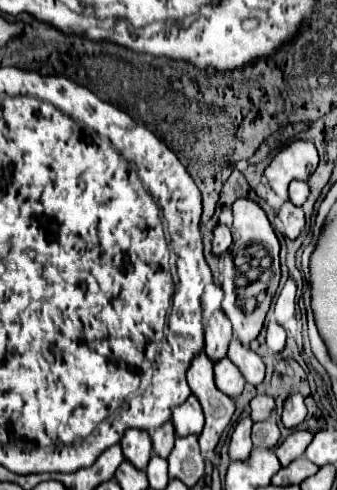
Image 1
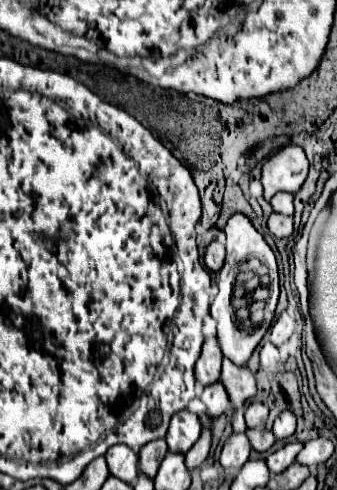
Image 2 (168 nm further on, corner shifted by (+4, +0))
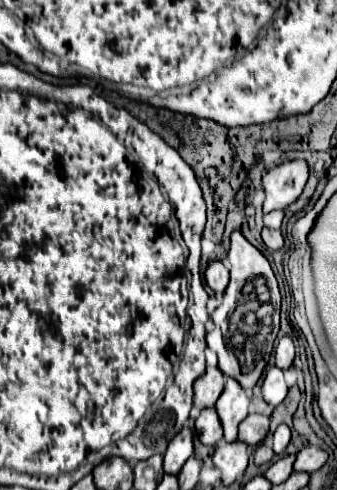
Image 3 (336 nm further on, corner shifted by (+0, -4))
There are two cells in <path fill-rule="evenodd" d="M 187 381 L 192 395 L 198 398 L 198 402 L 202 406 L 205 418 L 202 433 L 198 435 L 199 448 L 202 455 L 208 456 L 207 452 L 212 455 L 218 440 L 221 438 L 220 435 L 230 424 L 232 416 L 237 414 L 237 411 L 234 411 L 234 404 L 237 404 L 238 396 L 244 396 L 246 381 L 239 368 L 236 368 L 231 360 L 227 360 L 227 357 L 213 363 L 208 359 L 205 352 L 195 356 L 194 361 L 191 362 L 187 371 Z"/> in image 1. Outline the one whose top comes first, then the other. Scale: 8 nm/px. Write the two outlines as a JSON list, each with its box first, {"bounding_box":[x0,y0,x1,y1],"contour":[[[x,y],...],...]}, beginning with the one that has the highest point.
[{"bounding_box":[187,352,237,456],"contour":[[[202,352],[195,356],[187,371],[190,390],[198,398],[205,418],[202,433],[198,435],[199,448],[204,456],[208,456],[207,452],[214,454],[220,435],[230,424],[232,416],[237,414],[234,411],[237,400],[216,387],[213,368],[214,363]]]},{"bounding_box":[214,357,246,400],"contour":[[[227,357],[214,363],[214,382],[220,392],[224,392],[229,398],[239,400],[238,396],[244,396],[246,381],[242,377],[239,368],[232,364]]]}]

